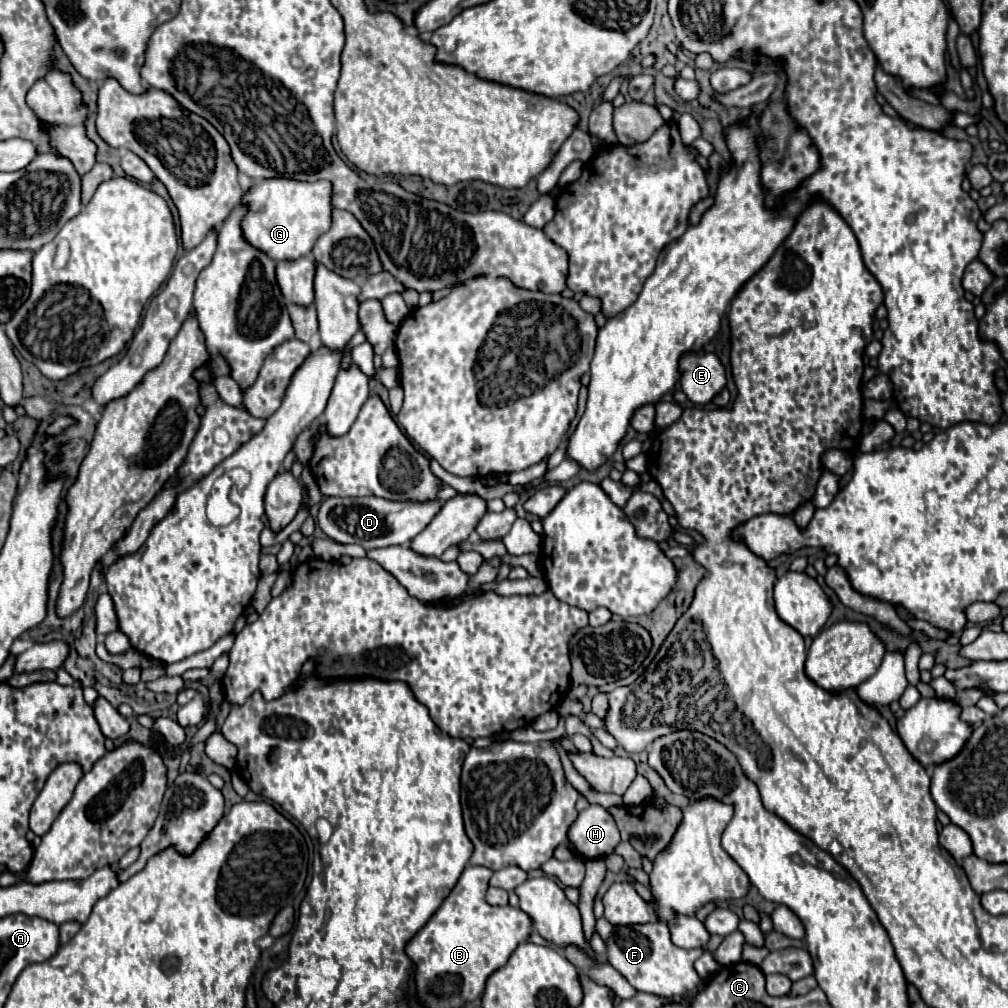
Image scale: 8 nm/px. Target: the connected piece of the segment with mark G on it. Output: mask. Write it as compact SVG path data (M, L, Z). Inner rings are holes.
M285 177L261 179L251 183L243 201L249 203L249 213L241 223L245 239L275 261L309 255L317 237L333 225L333 185L329 181L305 183Z

